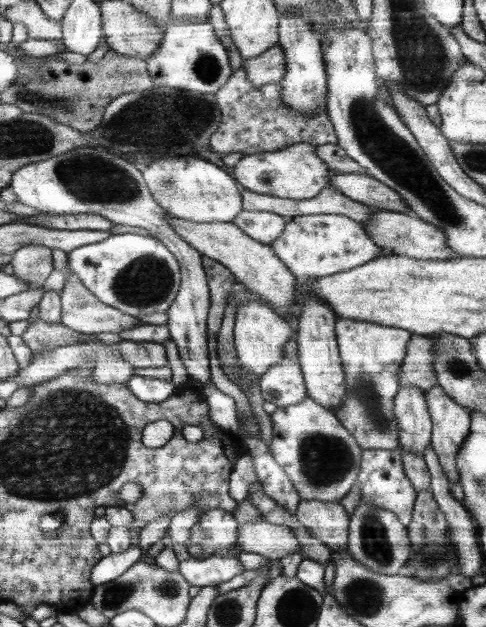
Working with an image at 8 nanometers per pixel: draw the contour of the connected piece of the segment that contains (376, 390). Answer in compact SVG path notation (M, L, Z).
M338 318L335 334L342 355L348 401L333 412L355 436L362 449L390 449L399 447L400 433L395 416L395 397L400 388L400 373L407 356L411 330L385 326L376 322Z

